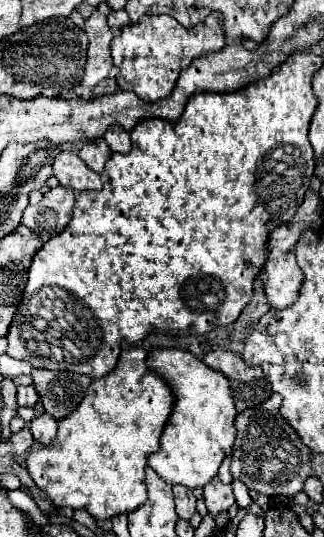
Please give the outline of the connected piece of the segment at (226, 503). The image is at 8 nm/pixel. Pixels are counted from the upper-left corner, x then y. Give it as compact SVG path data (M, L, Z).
M214 477L214 481L210 481L204 487L204 501L206 501L206 507L212 515L212 519L216 519L220 513L228 511L234 505L232 487L224 485L218 477Z

